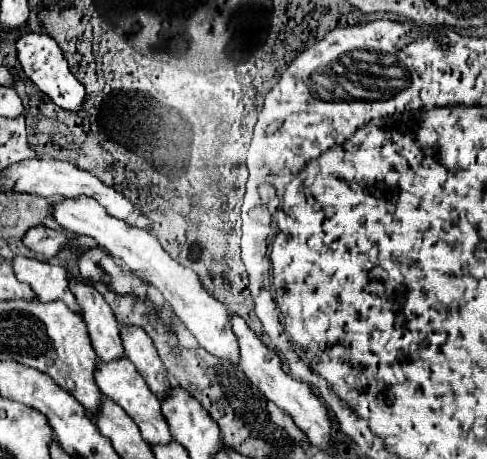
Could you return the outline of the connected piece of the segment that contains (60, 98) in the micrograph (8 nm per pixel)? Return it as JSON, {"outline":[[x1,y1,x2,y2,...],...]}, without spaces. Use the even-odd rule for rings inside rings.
{"outline":[[29,32,23,34,17,40,17,60,23,66,23,72,29,80,33,80,37,84,37,88,41,92,45,92,57,106,65,108,65,110,79,110,83,96,85,96,85,88,83,84,71,74,67,60,63,56,63,50,59,48,59,44,49,36,49,34,41,34,41,32]]}

